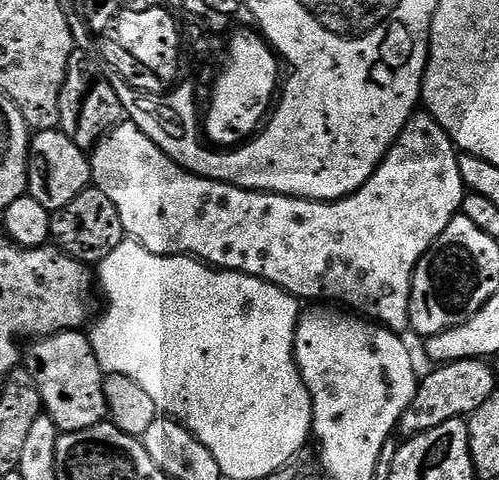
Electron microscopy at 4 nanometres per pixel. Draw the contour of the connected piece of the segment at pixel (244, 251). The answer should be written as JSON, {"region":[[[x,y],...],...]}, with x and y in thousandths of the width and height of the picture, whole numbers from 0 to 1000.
{"region":[[[858,235],[830,238],[828,246],[820,250],[820,258],[808,269],[808,277],[800,277],[788,306],[776,317],[770,335],[756,346],[741,373],[711,402],[675,415],[667,423],[649,423],[637,415],[595,415],[589,406],[549,406],[535,398],[499,398],[491,390],[441,381],[437,373],[409,373],[403,365],[387,365],[369,348],[357,348],[349,331],[335,327],[335,319],[327,319],[327,310],[319,310],[319,302],[311,302],[311,294],[303,294],[303,285],[289,281],[275,263],[257,252],[236,256],[186,308],[178,342],[186,354],[184,388],[202,392],[206,402],[214,402],[214,410],[222,410],[230,435],[238,435],[238,460],[246,460],[253,492],[265,504],[293,515],[303,527],[383,531],[391,540],[401,540],[405,548],[415,548],[421,556],[445,565],[483,565],[489,573],[509,573],[521,581],[531,581],[537,590],[549,590],[553,598],[567,600],[569,606],[583,610],[599,627],[665,627],[669,633],[689,635],[693,642],[705,644],[709,650],[798,694],[812,694],[812,690],[822,688],[820,621],[828,600],[832,560],[856,527],[856,519],[864,519],[864,510],[880,494],[880,485],[888,485],[888,477],[896,477],[896,469],[904,469],[908,454],[924,446],[924,429],[936,404],[928,360],[920,360],[916,304],[908,298],[908,288],[880,260],[880,252],[872,252],[868,242]]]}

